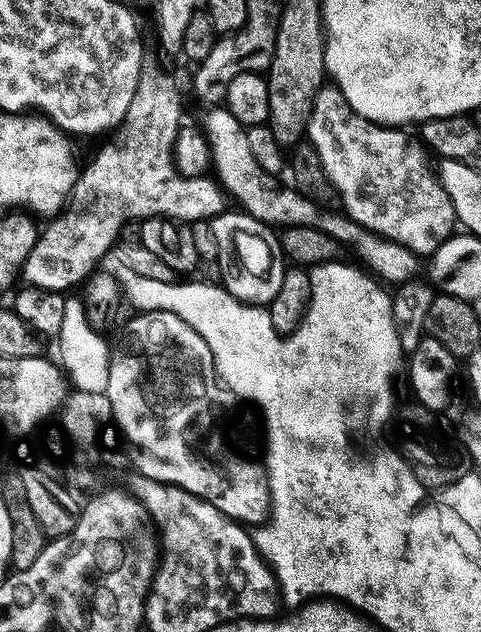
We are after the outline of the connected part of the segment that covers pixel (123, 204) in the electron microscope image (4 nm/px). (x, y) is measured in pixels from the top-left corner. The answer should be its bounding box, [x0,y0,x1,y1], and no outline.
[31,23,225,292]

